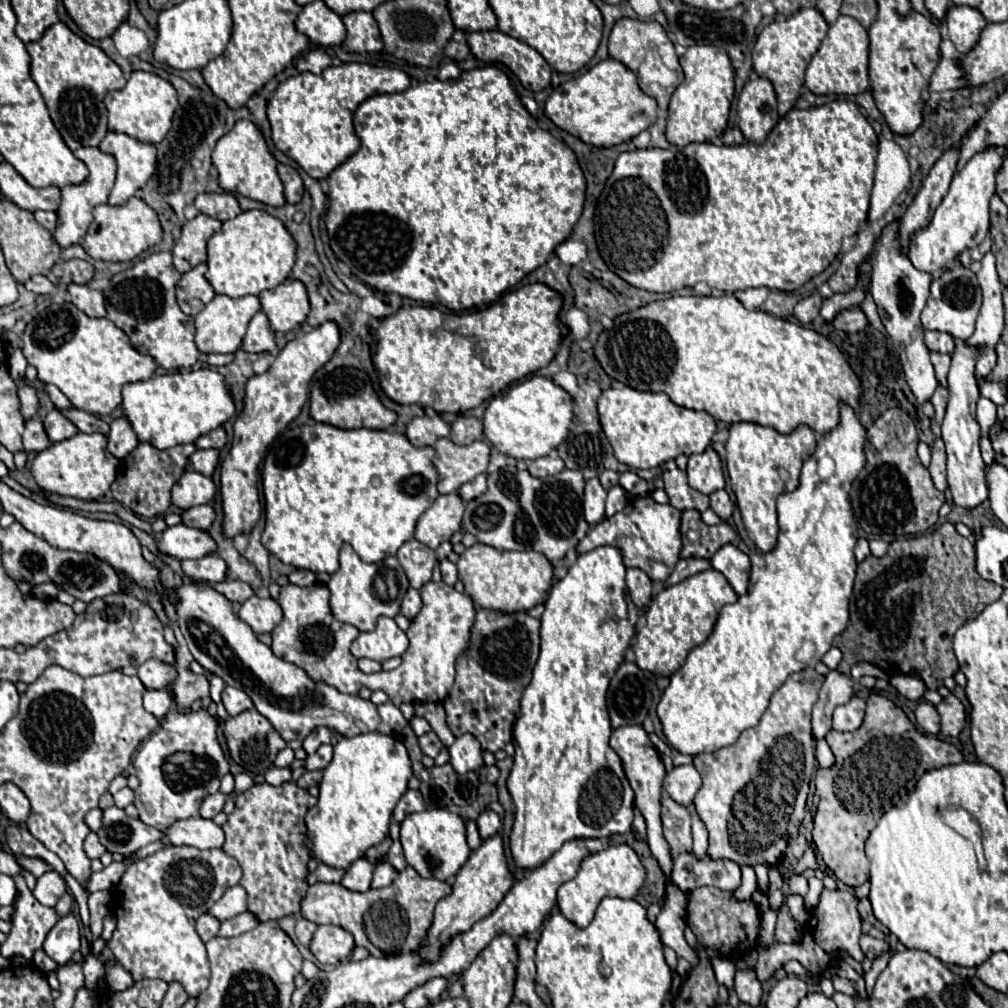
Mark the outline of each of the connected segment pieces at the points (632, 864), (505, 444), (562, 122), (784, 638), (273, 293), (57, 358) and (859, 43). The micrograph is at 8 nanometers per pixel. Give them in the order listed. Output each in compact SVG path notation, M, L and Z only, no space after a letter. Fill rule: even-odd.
M610 845L608 849L594 853L590 857L586 857L580 865L580 871L574 879L566 881L560 889L558 889L558 907L560 913L572 921L576 927L584 929L592 917L594 911L598 907L598 903L604 897L620 897L620 899L632 899L638 895L638 889L642 887L646 877L646 871L638 859L638 855L634 853L632 847L628 845Z
M528 377L494 397L484 411L484 437L504 455L514 459L538 459L556 449L572 425L572 397L548 377Z
M610 57L556 87L546 101L544 113L554 125L588 145L614 147L654 125L656 107L656 101L638 87L636 73Z
M842 405L838 427L818 441L816 453L804 463L798 489L778 497L780 535L776 547L770 553L760 553L752 552L743 541L738 544L752 561L748 593L738 597L736 603L722 607L712 635L688 653L686 663L670 677L670 685L658 703L662 731L676 751L694 757L698 753L714 753L722 747L734 745L744 729L758 725L772 693L786 681L786 677L810 667L810 663L800 661L808 662L814 656L814 667L832 647L832 639L844 631L848 623L848 599L856 577L854 545L858 541L858 527L850 509L848 491L866 463L864 441L866 431L858 421L856 411ZM804 639L812 639L814 645L802 645Z
M286 279L276 289L262 291L258 297L274 331L288 333L302 325L308 317L310 301L302 281Z
M52 303L48 309L40 311L28 325L22 335L22 351L30 365L38 369L38 379L44 383L56 385L78 409L94 413L94 415L110 415L122 403L122 387L132 381L150 379L156 371L156 361L150 355L140 353L130 345L128 335L118 329L106 317L88 317L76 305Z
M848 15L830 25L826 39L806 69L806 83L816 95L858 95L870 87L868 79L868 31Z

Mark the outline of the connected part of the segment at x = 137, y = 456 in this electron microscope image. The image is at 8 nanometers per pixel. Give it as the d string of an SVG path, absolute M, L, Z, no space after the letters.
M140 441L138 447L122 459L122 465L118 467L118 477L112 485L112 497L130 507L140 517L158 517L170 507L170 489L172 485L182 477L188 457L196 451L192 443L188 445L176 445L170 449L156 449L154 445Z

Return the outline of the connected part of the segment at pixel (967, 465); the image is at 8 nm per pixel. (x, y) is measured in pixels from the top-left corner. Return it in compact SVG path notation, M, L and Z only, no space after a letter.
M964 341L956 343L948 373L948 405L942 421L942 439L946 443L946 453L948 453L948 485L954 503L966 509L980 505L988 497L984 461L980 457L980 447L978 447L980 427L976 423L976 401L980 397L980 391L976 385L976 377L972 377L978 357L980 357L980 349L970 349L970 345L966 345Z

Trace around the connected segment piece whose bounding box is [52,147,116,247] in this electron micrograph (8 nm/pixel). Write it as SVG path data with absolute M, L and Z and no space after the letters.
M90 147L90 149L76 149L74 155L88 165L90 175L82 185L64 185L62 187L62 203L58 209L58 229L52 233L60 247L70 247L70 245L76 245L82 241L82 237L86 235L86 231L92 223L92 209L96 205L108 201L108 195L114 187L114 177L116 177L116 161L114 161L114 157L110 157L110 153L102 153L98 147Z

